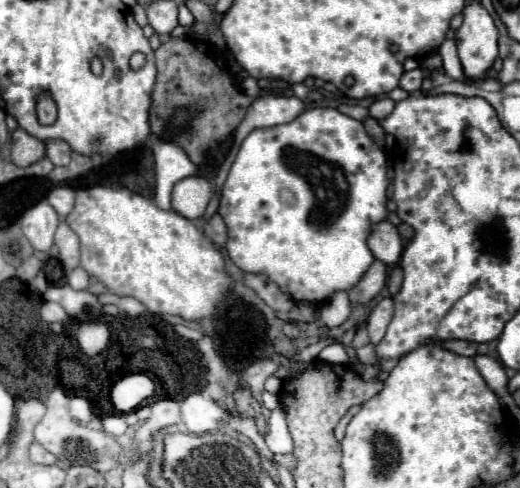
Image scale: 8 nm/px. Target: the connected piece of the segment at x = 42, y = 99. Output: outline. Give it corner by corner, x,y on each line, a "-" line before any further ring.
48,95
38,97
38,119
40,123
46,123
46,125
56,121
56,105

